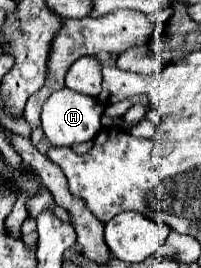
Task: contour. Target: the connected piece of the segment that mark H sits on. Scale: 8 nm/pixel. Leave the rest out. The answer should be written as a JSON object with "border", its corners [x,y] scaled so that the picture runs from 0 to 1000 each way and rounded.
{"border":[[[338,325],[269,340],[209,399],[209,489],[269,549],[358,549],[378,534],[448,526],[498,489],[498,437],[517,422],[517,392],[478,362],[408,354]]]}

